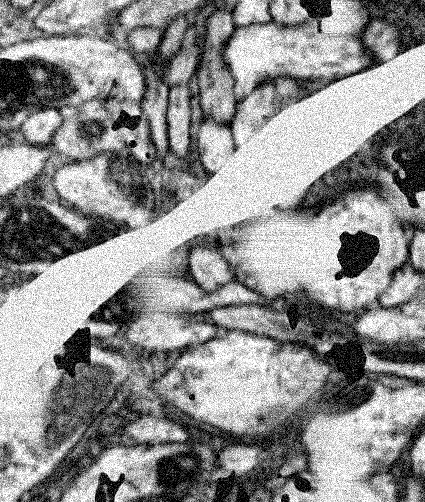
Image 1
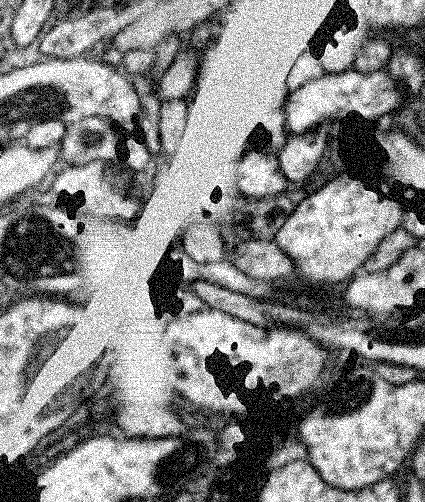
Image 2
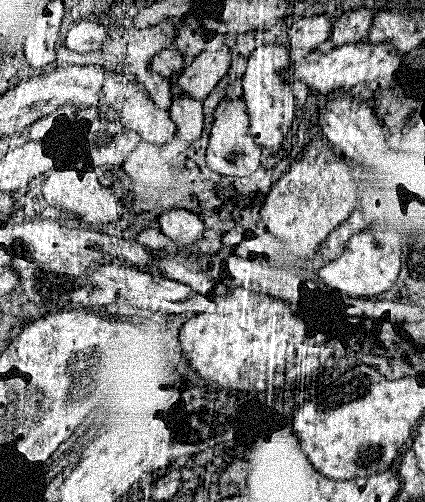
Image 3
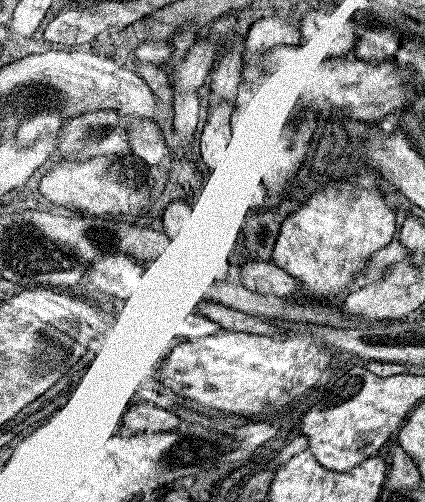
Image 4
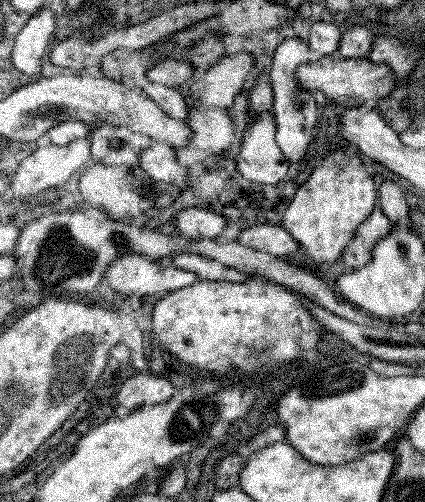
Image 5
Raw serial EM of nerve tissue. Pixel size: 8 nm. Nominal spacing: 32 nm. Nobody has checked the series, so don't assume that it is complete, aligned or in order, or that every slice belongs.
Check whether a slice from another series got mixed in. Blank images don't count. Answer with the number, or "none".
none

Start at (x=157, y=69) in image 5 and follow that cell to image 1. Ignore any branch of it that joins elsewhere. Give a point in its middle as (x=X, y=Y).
(x=145, y=40)

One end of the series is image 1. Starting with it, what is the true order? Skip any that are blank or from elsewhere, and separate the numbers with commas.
1, 2, 4, 5, 3

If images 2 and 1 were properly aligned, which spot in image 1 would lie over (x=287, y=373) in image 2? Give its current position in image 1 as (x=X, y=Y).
(x=296, y=385)

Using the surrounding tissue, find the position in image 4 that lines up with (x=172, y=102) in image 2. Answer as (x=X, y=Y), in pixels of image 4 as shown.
(x=186, y=98)

